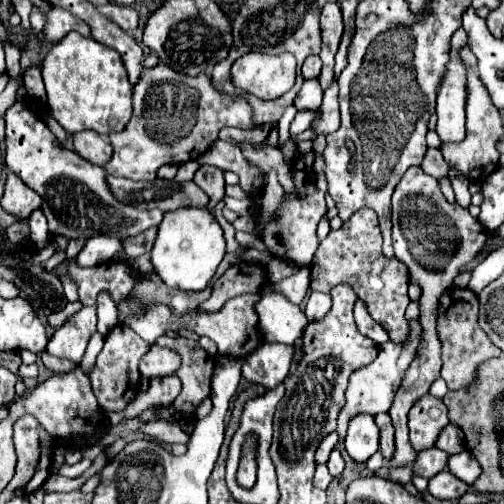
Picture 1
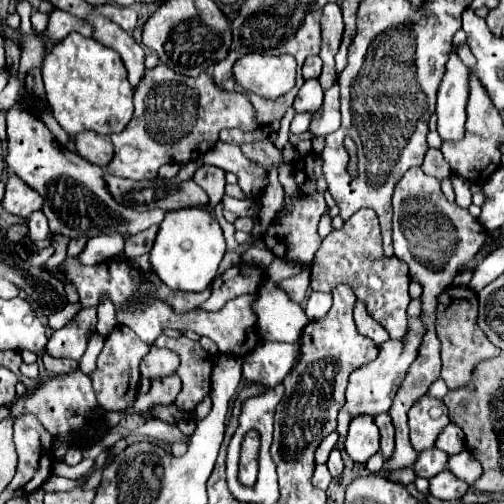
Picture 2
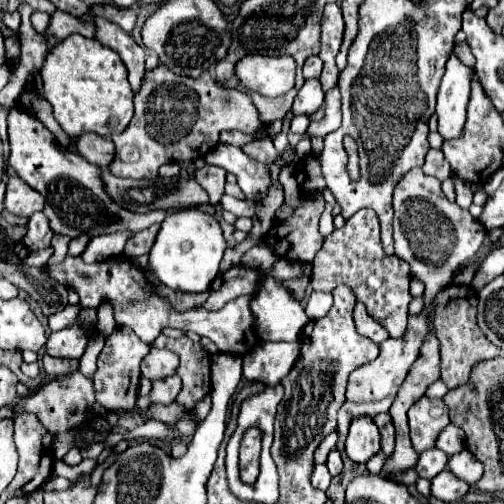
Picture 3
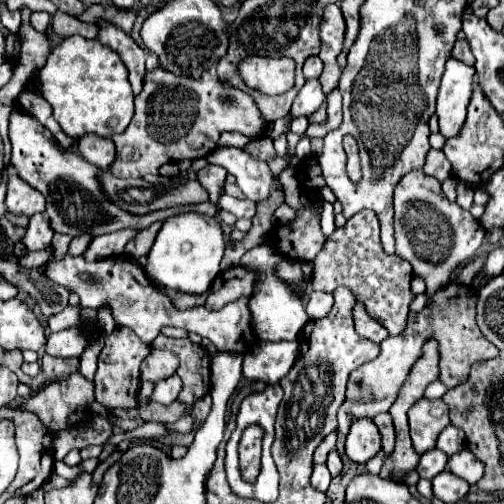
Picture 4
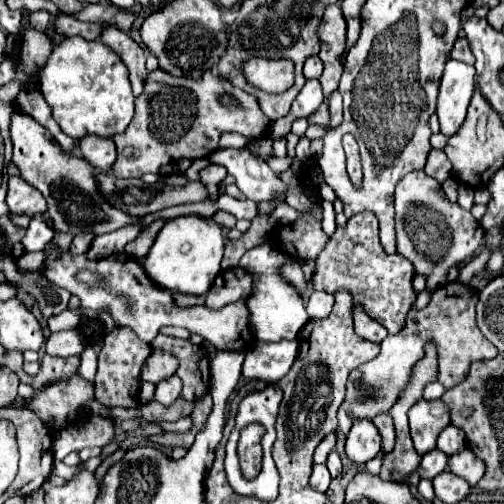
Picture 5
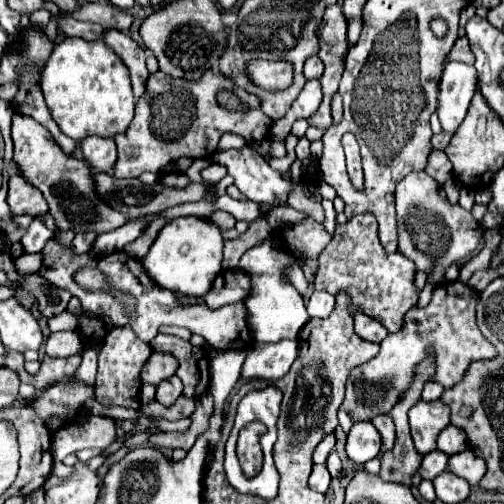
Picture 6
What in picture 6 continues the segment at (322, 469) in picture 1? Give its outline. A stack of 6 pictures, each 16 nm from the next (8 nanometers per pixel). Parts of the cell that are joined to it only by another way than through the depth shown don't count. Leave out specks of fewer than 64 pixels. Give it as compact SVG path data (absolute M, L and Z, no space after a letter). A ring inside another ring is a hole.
M316 464L312 468L308 484L310 484L310 488L314 492L320 492L320 494L324 494L328 490L328 486L330 486L330 474L328 474L328 470L326 470L324 464Z

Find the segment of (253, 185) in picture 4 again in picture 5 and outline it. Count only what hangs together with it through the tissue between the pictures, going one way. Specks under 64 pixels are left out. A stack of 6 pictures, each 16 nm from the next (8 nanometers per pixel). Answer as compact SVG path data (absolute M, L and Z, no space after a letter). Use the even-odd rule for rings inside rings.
M248 148L216 150L208 160L224 166L248 200L272 202L274 196L280 196L282 202L286 200L288 184L268 166L266 160L252 154Z

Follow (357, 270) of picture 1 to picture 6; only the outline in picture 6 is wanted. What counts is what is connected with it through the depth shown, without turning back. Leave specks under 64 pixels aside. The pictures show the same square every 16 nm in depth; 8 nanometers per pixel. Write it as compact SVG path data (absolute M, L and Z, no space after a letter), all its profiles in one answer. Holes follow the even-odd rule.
M358 214L346 224L336 224L334 240L320 254L320 268L314 280L316 290L332 296L344 292L350 298L350 312L364 312L396 332L404 324L404 314L416 306L420 290L414 284L416 266L402 252L386 254L378 240L378 222L372 214Z

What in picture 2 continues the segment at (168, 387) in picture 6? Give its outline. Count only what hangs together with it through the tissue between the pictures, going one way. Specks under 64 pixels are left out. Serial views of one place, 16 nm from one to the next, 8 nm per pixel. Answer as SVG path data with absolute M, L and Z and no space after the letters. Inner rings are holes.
M176 374L160 378L160 380L154 380L150 392L148 394L140 394L136 398L136 404L130 410L126 410L124 414L128 414L128 412L130 414L140 414L146 408L150 408L152 404L172 404L176 400L180 388L182 388L182 382L180 382L180 378Z

